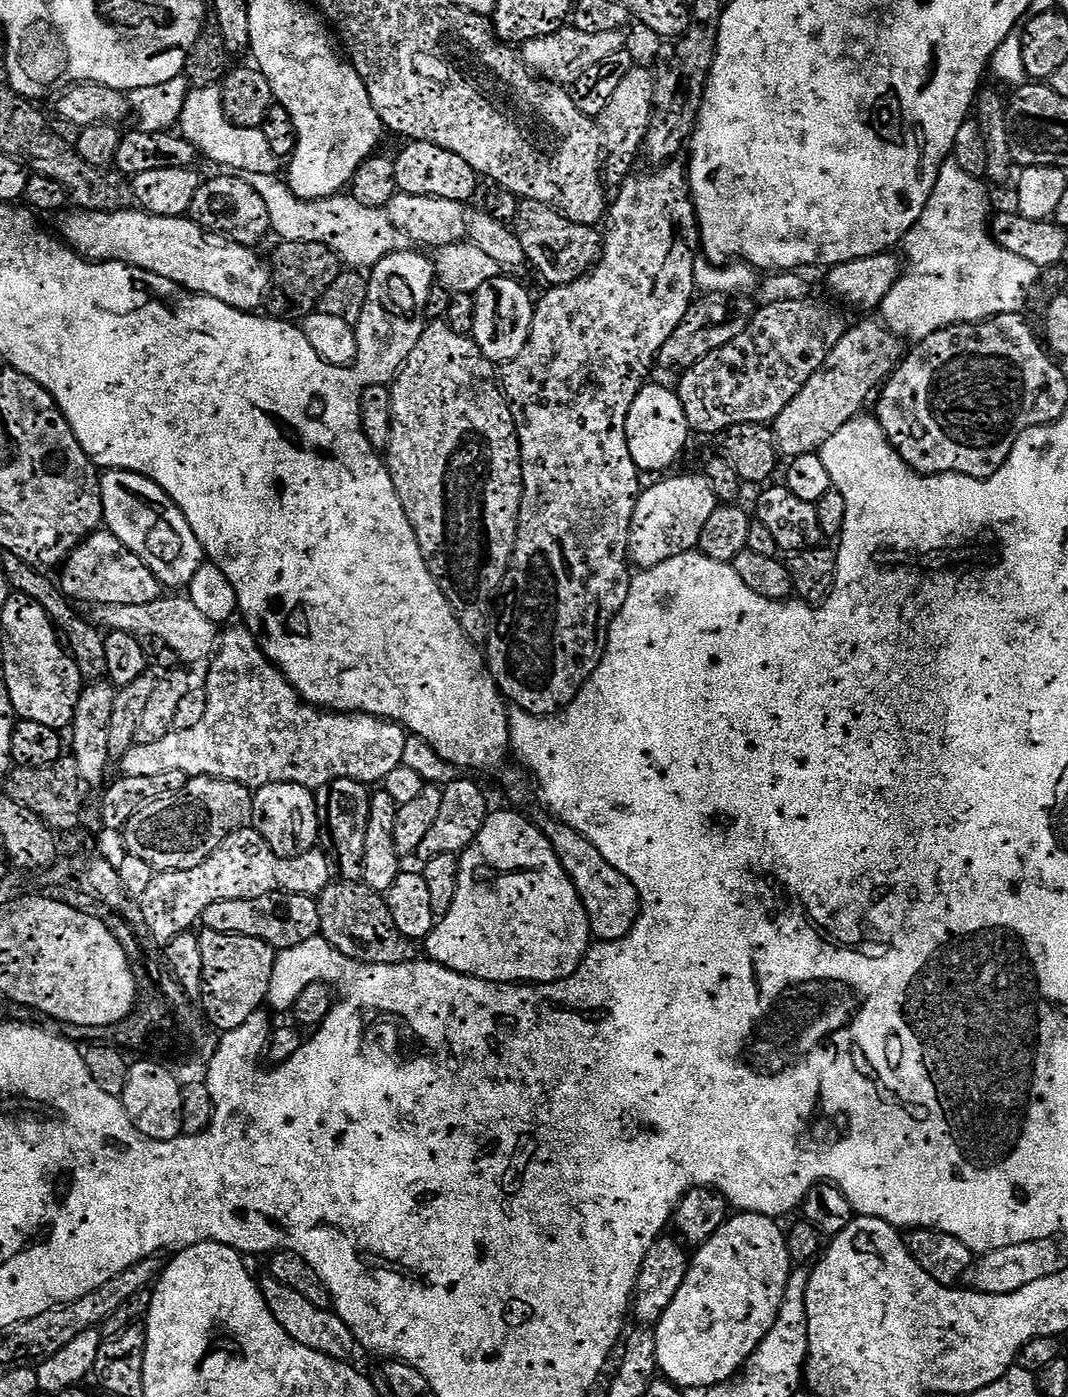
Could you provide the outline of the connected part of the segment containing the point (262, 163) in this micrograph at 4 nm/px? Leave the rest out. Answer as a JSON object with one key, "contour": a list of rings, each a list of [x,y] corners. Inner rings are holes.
{"contour":[[[216,84],[201,87],[202,90],[193,89],[185,101],[183,112],[178,121],[178,130],[185,140],[193,141],[194,133],[202,138],[197,143],[197,151],[230,170],[240,173],[242,171],[259,174],[278,174],[281,169],[281,159],[272,152],[270,142],[264,130],[259,128],[241,128],[233,124],[225,114],[223,89]]]}

